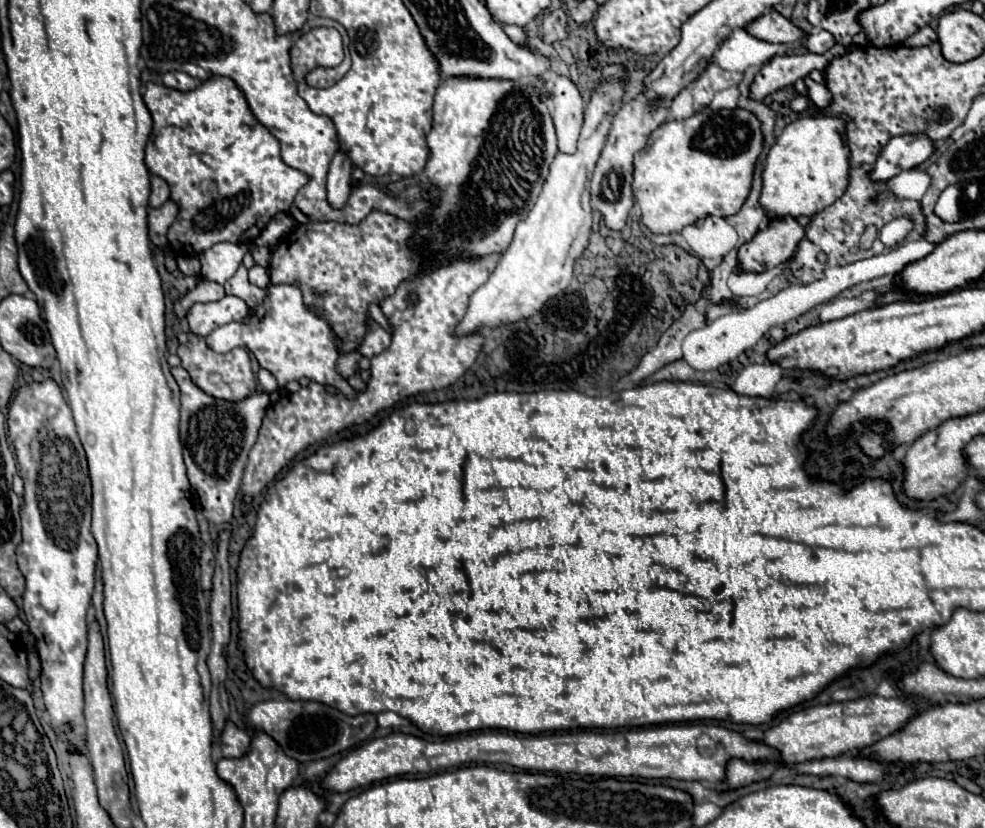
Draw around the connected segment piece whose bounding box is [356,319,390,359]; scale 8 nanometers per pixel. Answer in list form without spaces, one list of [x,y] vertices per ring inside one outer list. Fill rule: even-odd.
[[[368,319],[366,325],[368,325],[368,331],[366,331],[362,343],[356,347],[356,351],[370,359],[390,345],[390,333],[384,327],[380,327],[374,319]]]

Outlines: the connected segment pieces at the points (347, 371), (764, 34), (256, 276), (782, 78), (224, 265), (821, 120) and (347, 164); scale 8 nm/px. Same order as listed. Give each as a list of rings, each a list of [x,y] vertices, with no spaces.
[[[350,353],[350,355],[346,355],[346,357],[340,357],[340,359],[338,359],[338,373],[340,373],[342,377],[350,377],[350,375],[356,371],[358,359],[360,359],[358,353]]]
[[[766,9],[760,17],[746,23],[746,31],[752,37],[768,43],[798,43],[804,37],[802,29],[798,29],[774,9]]]
[[[254,265],[254,267],[248,271],[248,275],[250,275],[250,283],[254,283],[254,285],[258,285],[258,287],[266,287],[266,285],[268,285],[268,271],[266,271],[264,267]]]
[[[836,43],[832,49],[826,53],[802,53],[802,55],[784,55],[784,57],[774,57],[768,65],[762,67],[762,71],[756,75],[754,85],[752,85],[752,97],[754,99],[764,99],[766,95],[796,83],[798,79],[804,79],[810,71],[826,71],[832,59],[844,57],[852,51],[852,45],[840,45]]]
[[[218,243],[210,247],[200,255],[202,277],[224,285],[236,273],[246,251],[248,251],[246,245],[234,245],[234,243]]]
[[[806,115],[798,121],[790,123],[784,133],[776,139],[776,145],[770,149],[766,157],[766,169],[762,173],[762,195],[760,203],[772,217],[812,217],[822,207],[830,207],[836,199],[840,199],[850,181],[850,149],[844,141],[846,137],[846,121],[842,117],[830,117],[830,115]]]
[[[338,149],[330,163],[328,171],[328,203],[332,207],[342,207],[348,199],[348,193],[352,189],[352,161],[344,149]]]

